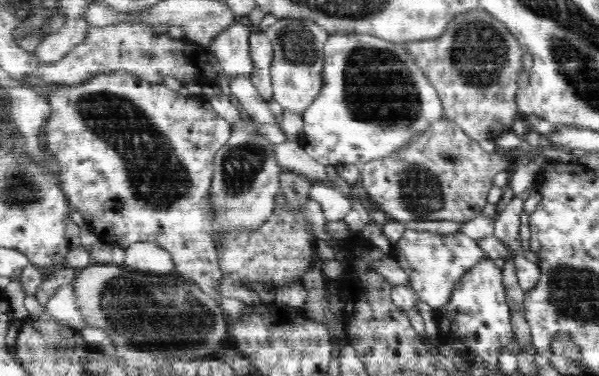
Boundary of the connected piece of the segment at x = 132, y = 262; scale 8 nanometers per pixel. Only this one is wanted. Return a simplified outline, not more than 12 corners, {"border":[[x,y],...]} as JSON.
{"border":[[152,240],[125,248],[123,266],[163,274],[176,271],[171,254]]}

